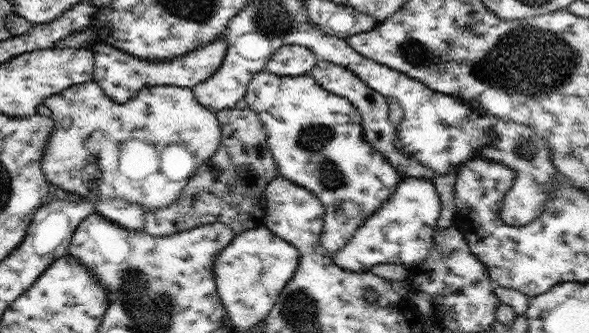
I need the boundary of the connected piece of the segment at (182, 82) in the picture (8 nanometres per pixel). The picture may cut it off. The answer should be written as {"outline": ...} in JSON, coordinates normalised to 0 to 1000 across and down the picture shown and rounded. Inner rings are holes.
{"outline":[[[380,105],[372,108],[360,132],[341,138],[329,156],[321,156],[312,168],[282,174],[268,186],[231,174],[202,144],[170,126],[161,126],[153,144],[161,174],[156,243],[166,249],[175,282],[180,282],[190,306],[211,312],[224,300],[234,276],[251,264],[251,258],[297,255],[307,264],[326,267],[334,252],[353,243],[372,207],[372,198],[377,198],[385,153],[385,132]]]}

